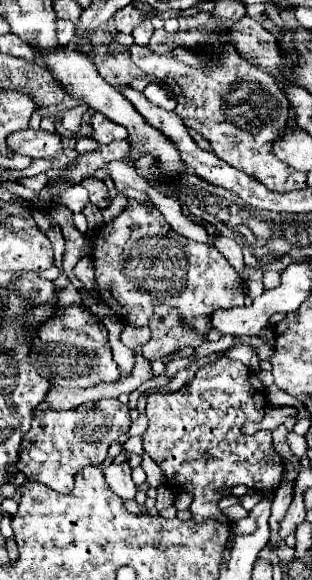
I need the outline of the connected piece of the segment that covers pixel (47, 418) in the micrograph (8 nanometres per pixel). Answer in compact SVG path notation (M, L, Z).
M100 400L96 404L86 404L78 406L74 410L66 412L46 412L40 418L32 420L32 428L28 434L22 438L20 446L20 460L18 460L18 470L26 474L28 480L38 480L46 486L50 486L56 492L68 494L72 490L74 476L84 468L84 466L100 466L106 458L106 452L112 442L116 442L122 434L126 434L130 428L130 410L122 406L118 400Z

